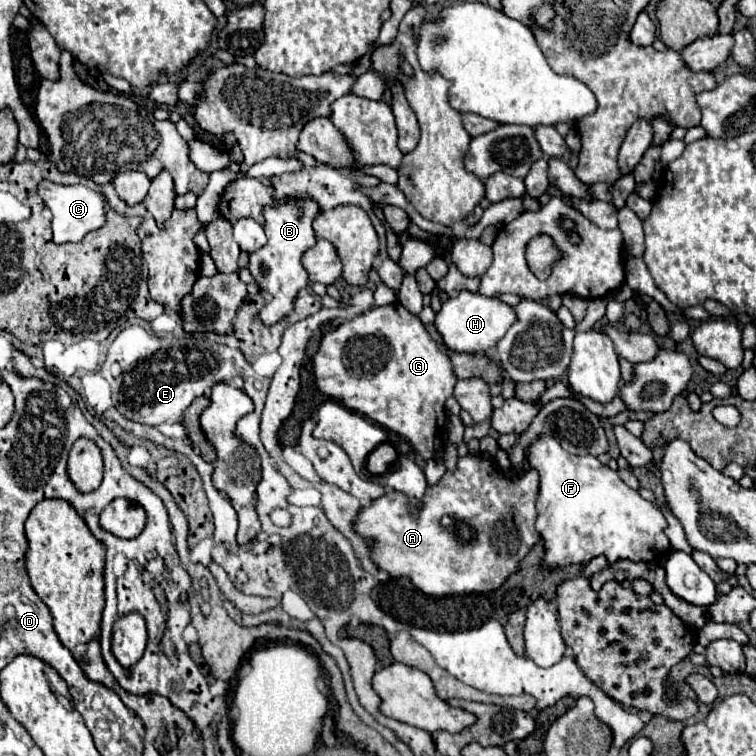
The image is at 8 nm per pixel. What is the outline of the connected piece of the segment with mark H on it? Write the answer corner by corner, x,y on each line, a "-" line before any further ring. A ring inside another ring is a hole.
462,291
458,297
448,299
442,305
442,311
436,315
434,325
438,327
440,335
444,337
444,343
452,351
458,351
458,353
462,353
462,351
466,351
466,353
486,353
488,349
492,349
504,337
504,333
510,329
510,325
514,321
516,321
516,313
504,301
484,297
480,293

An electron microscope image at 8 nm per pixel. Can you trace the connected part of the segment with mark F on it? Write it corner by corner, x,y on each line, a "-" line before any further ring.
540,437
536,443
532,443
526,449
526,457
530,461
530,467
534,467
540,473
540,493
536,501
538,519
536,529
544,537
546,553
544,553
544,565
546,567
564,567
572,563
588,563
592,557
606,555
610,563
618,559
630,559
630,561
652,561
654,557
668,553
672,549
664,529
668,527
668,521
662,513
662,509
654,501
646,501
638,489
628,487
614,469
608,465
602,465
594,455
572,455
566,449
560,447
560,443
552,437

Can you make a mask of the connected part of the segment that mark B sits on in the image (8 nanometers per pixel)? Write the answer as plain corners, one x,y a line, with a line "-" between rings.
284,199
282,203
274,203
264,207
264,229
268,237
268,245
254,251
250,255
250,271
254,279
258,281
260,289
272,295
272,301
266,303
266,307
260,311
260,317
266,325
278,323
282,317
286,317
292,311
292,303
300,289
308,285
308,273
302,265
302,255
306,249
316,245
316,233
312,229
312,221
318,215
320,207
314,199

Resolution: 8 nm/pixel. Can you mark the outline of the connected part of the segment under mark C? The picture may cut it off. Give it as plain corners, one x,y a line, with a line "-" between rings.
42,181
38,185
38,193
44,199
46,207
52,211
52,231
56,243
80,241
86,233
100,229
106,223
106,199
102,193
96,193
84,185
56,185
52,181

